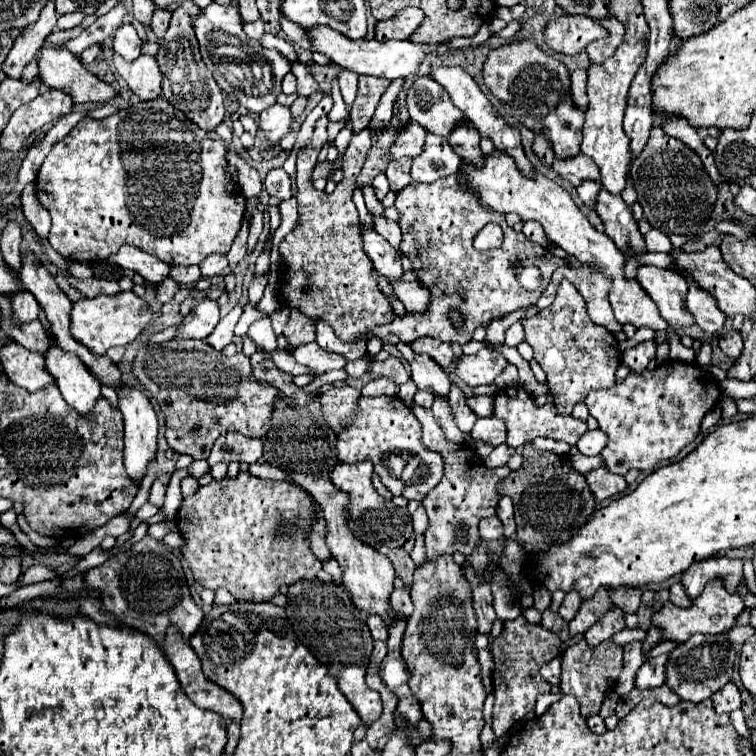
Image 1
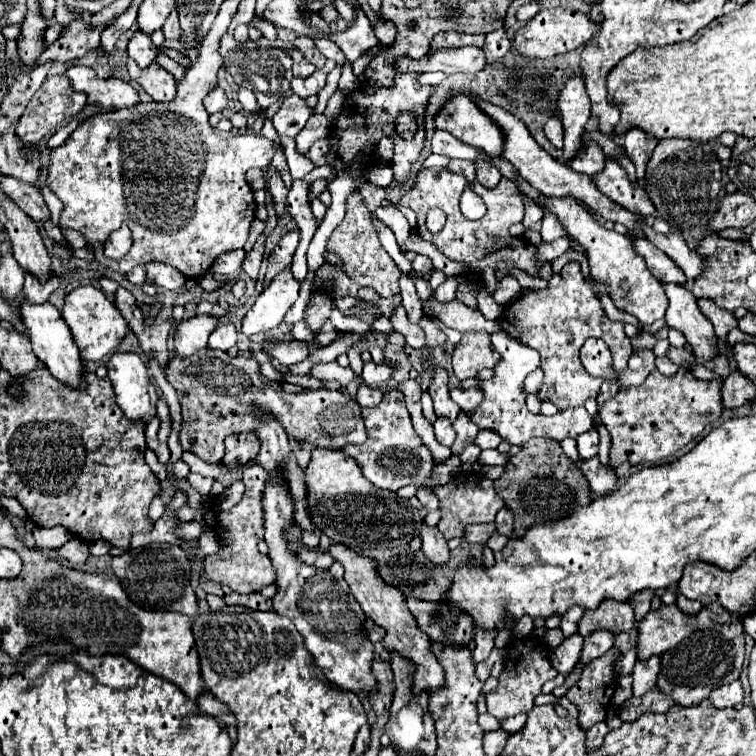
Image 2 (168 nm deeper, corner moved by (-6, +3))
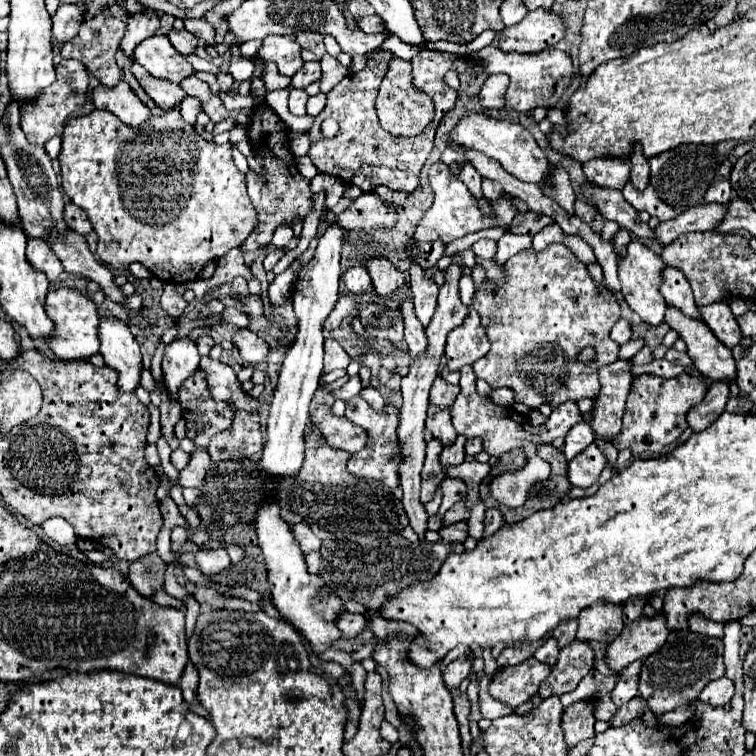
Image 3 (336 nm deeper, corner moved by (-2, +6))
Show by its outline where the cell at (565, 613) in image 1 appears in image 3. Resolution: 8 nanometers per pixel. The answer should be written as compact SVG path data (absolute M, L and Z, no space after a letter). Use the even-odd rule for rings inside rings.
M566 620L566 622L560 622L556 626L556 630L552 632L552 636L558 640L560 648L564 648L568 642L574 640L576 636L576 620Z

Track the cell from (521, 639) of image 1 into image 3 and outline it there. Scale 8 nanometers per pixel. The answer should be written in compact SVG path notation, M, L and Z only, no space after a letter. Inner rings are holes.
M528 658L516 666L500 668L490 682L490 696L512 708L528 702L540 688L540 682L550 674L550 666Z

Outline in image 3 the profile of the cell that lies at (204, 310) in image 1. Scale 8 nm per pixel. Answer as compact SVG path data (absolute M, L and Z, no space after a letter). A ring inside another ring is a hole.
M188 336L176 338L166 346L164 360L162 360L162 372L164 372L164 382L168 386L168 392L174 398L176 398L178 386L196 372L198 362L200 362L200 354L192 338Z

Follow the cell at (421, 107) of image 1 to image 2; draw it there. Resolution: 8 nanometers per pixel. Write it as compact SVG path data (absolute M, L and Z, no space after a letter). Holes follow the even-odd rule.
M454 93L436 117L436 127L452 133L456 139L480 147L490 157L504 153L502 129L480 111L480 107L462 93Z

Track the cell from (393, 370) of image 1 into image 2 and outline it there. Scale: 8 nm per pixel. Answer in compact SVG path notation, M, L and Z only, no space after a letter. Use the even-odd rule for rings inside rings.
M366 363L364 365L364 371L362 371L362 379L368 383L368 385L380 385L384 381L388 381L392 377L394 369L388 365L388 363L382 363L382 365L376 365L376 363Z

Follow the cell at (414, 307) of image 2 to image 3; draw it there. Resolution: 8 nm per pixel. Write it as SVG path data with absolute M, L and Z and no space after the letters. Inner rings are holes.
M404 296L402 298L400 312L402 312L402 320L404 320L404 336L406 336L404 340L408 342L410 356L422 354L422 350L426 350L426 334L424 334L422 324L416 318L412 296Z

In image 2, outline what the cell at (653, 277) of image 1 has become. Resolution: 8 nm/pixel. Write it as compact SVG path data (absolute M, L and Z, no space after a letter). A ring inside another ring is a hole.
M662 285L670 305L666 311L666 323L670 329L680 331L692 345L692 353L700 365L712 361L718 355L718 337L710 321L700 313L696 297L682 285Z

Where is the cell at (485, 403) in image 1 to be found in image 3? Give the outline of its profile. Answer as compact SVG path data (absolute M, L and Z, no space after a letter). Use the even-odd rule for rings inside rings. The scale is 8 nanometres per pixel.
M436 378L434 386L430 390L430 402L440 408L450 408L454 404L454 400L458 398L458 390L460 390L460 386L452 386L452 384L444 382L442 378Z

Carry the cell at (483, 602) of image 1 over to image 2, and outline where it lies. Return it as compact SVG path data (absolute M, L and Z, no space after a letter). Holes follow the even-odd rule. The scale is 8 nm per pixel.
M496 629L494 631L474 631L474 641L476 641L476 649L472 651L472 661L480 663L486 661L490 651L494 649L494 637L496 637Z

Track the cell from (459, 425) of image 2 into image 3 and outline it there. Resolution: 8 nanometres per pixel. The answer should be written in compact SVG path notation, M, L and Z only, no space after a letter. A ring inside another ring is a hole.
M458 434L456 440L442 450L440 462L442 464L460 464L460 462L464 462L464 442L466 442L466 438L462 434Z

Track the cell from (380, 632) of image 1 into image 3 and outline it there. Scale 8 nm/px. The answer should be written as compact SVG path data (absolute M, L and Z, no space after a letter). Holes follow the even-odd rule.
M344 612L342 618L340 618L340 622L338 622L338 628L342 630L344 638L354 638L360 632L364 632L364 628L366 628L366 616L364 614Z

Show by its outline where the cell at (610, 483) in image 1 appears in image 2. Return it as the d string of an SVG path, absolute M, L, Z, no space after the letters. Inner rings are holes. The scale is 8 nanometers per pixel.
M598 457L584 459L580 463L580 471L588 479L588 485L590 485L592 493L606 495L608 491L612 491L616 487L616 473L608 471L606 467L602 467L600 461L598 461Z

